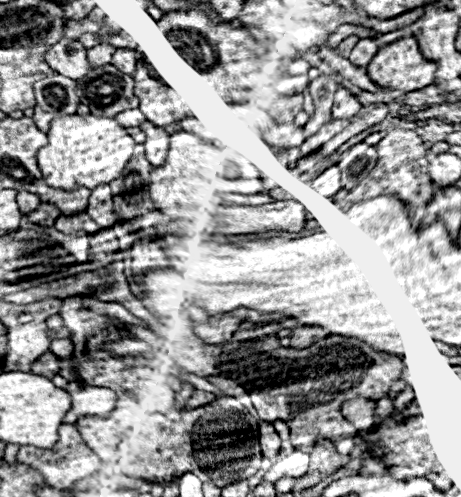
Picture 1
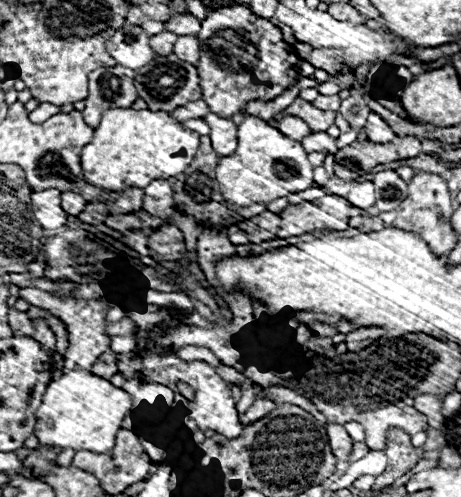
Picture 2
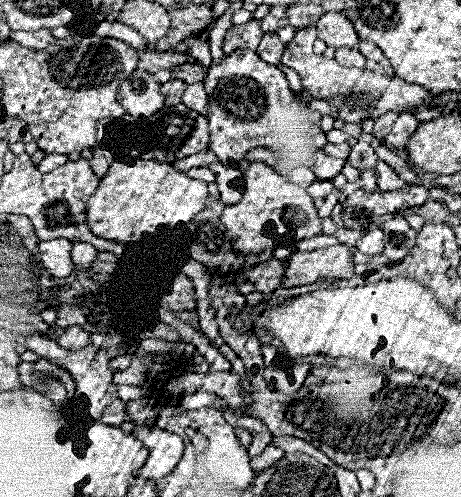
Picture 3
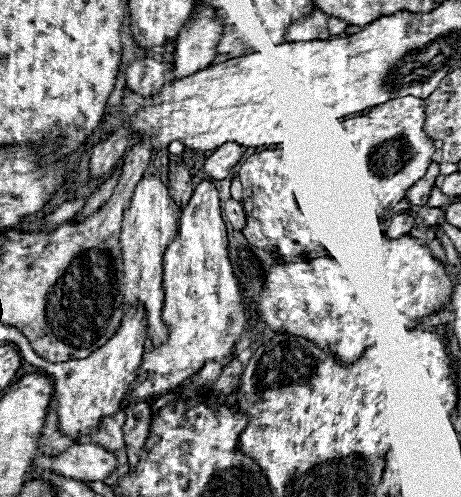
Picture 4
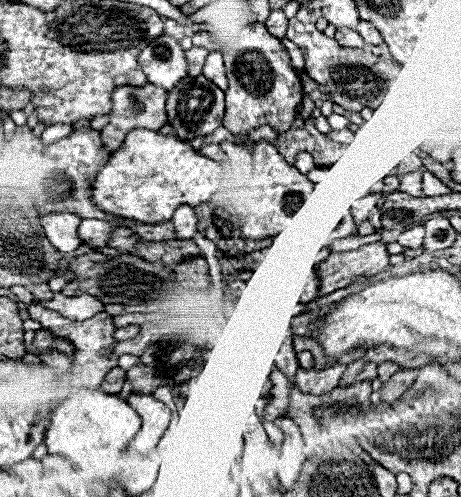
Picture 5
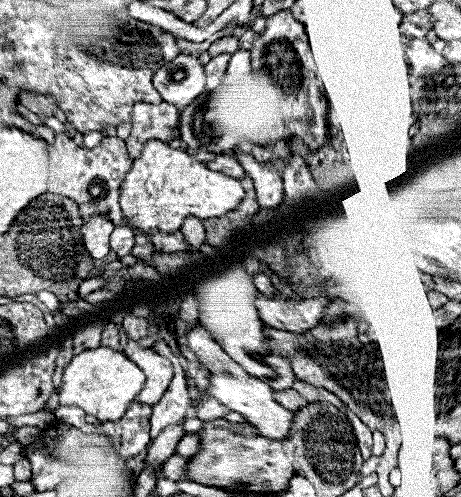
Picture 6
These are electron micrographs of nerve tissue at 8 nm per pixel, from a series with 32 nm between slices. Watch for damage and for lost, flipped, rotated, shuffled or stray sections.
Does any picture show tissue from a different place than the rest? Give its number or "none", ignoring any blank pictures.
4

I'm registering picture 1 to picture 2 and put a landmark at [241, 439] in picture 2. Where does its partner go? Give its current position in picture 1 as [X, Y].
[182, 424]

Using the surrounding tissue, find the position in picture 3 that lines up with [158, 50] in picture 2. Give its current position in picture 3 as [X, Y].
[166, 98]

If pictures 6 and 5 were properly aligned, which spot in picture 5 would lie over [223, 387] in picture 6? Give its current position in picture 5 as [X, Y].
[251, 457]

